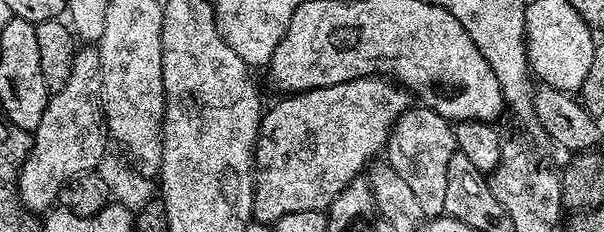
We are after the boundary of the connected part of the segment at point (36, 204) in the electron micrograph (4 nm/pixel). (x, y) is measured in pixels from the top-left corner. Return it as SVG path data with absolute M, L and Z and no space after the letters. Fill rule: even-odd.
M79 46L74 53L72 74L62 91L53 92L47 98L40 125L32 132L30 152L18 171L18 195L27 211L45 213L51 210L69 179L95 170L105 157L108 132L103 93L104 73L97 46Z

